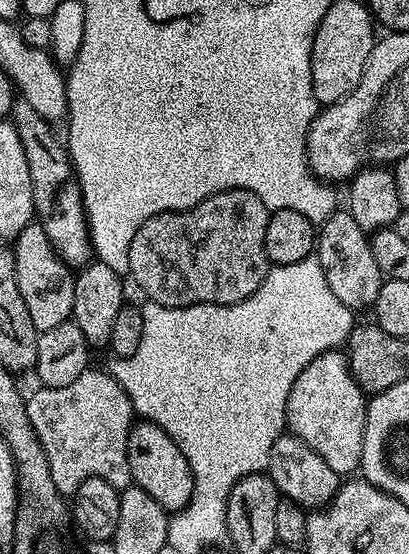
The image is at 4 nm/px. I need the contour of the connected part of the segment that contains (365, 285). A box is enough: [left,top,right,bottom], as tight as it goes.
[315,211,383,311]

